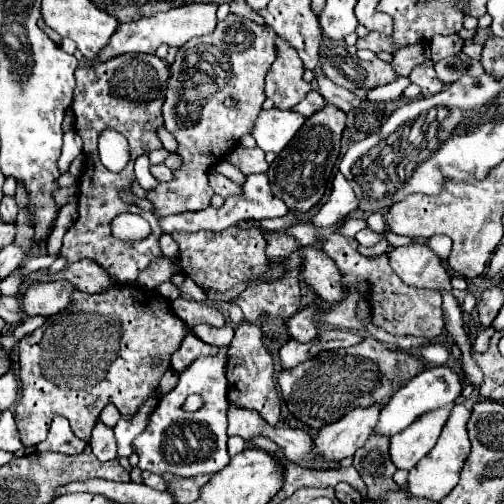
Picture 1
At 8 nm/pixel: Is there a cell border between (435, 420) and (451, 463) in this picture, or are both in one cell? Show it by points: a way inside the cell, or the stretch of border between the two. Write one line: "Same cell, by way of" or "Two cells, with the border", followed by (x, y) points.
Two cells, with the border (408, 471), (434, 448), (456, 403)

